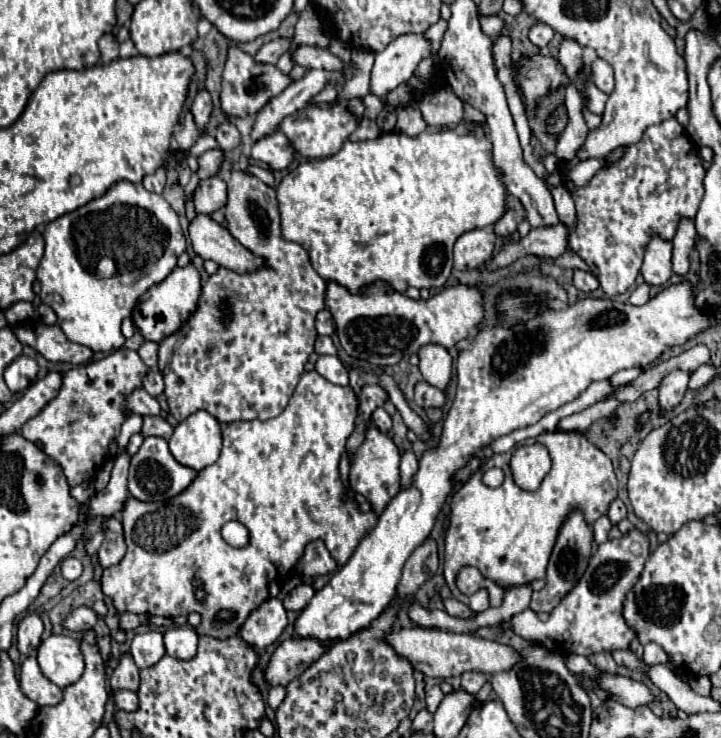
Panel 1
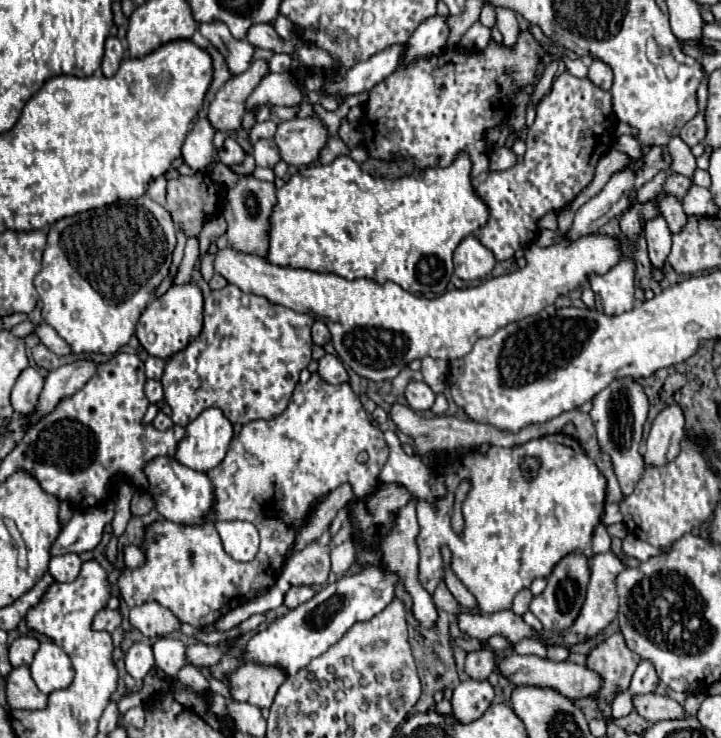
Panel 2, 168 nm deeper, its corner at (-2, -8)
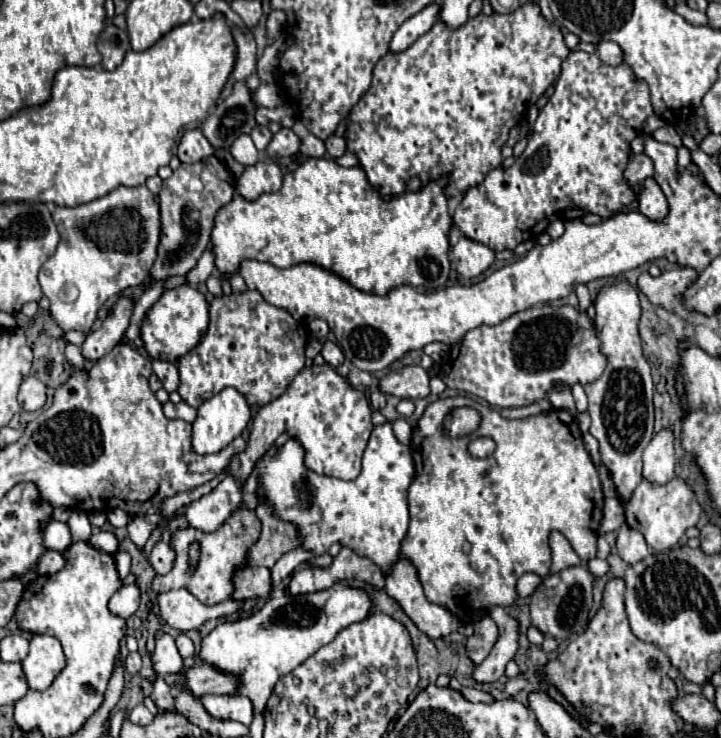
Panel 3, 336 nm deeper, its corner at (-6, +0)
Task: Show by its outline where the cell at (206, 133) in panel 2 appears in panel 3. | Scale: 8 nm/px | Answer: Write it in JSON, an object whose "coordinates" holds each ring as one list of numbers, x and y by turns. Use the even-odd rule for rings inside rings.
{"coordinates":[[190,130,182,136,180,144,178,144,178,158,180,162,188,162,188,164,194,164,194,162,200,162,208,156,214,154,214,148,212,144,202,136,200,130]]}

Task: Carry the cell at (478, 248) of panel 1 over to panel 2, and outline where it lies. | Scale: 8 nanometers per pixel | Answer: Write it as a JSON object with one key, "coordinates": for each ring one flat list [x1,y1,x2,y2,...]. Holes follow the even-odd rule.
{"coordinates":[[476,236,464,238,454,252,454,272,462,280,480,280,492,272,494,264,494,254]]}

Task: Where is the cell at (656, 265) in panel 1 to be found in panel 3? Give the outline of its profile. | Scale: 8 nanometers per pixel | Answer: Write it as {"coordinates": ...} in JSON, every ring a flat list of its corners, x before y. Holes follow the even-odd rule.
{"coordinates":[[654,178,644,180,642,190,638,194,638,208,652,220,662,220,668,214,666,196]]}

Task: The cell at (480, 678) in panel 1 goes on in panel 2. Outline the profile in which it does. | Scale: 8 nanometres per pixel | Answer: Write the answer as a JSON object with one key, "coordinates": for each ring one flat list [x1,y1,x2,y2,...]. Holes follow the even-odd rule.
{"coordinates":[[480,650,480,652,468,652,466,658,466,674,472,680,488,680,490,672,494,670,494,654,488,650]]}

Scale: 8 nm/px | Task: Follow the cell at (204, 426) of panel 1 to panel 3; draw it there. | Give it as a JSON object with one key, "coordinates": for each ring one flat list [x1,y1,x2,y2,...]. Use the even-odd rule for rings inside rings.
{"coordinates":[[224,388,222,392,212,396,210,400,206,400,198,408,198,418,192,424,194,426,194,430,192,430,192,446,194,446,194,450,198,454,220,452,236,436,240,436,244,432,244,428,248,426,250,418,252,418,252,412,250,412,250,406,246,404,246,398,236,388]]}

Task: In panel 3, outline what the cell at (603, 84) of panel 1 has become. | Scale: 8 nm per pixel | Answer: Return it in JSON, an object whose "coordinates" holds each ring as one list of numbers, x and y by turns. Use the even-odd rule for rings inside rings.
{"coordinates":[[612,40,600,42,596,50,598,50,598,56,600,56,600,60,602,60,604,64,608,64,608,66,618,66,618,64,622,64,622,50,620,50,620,46,614,44]]}

